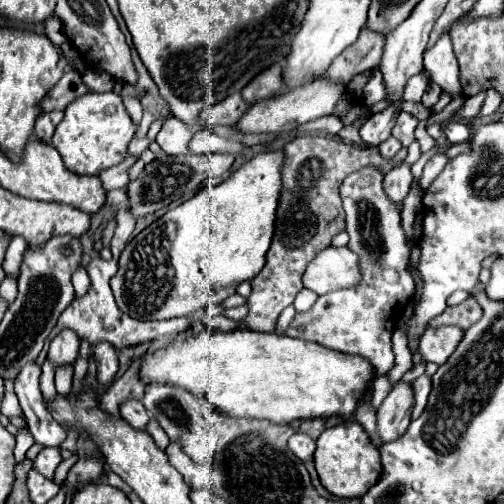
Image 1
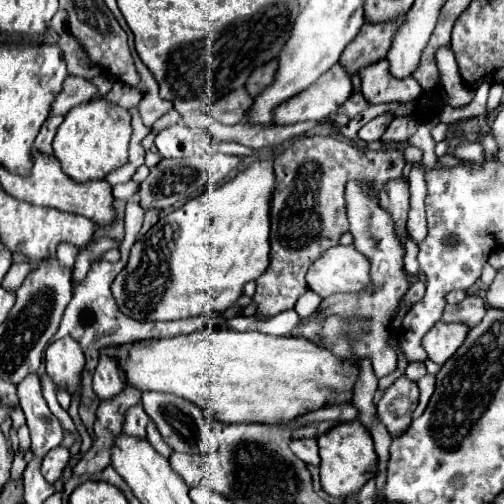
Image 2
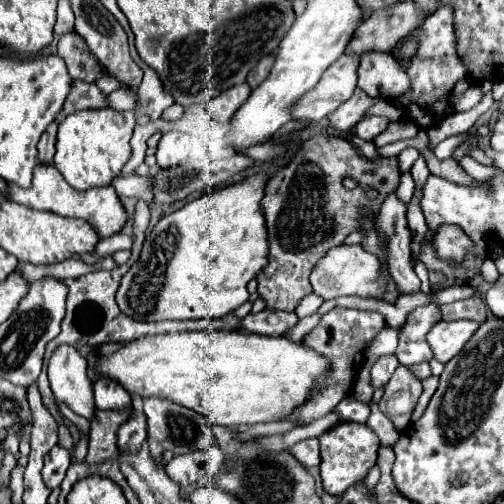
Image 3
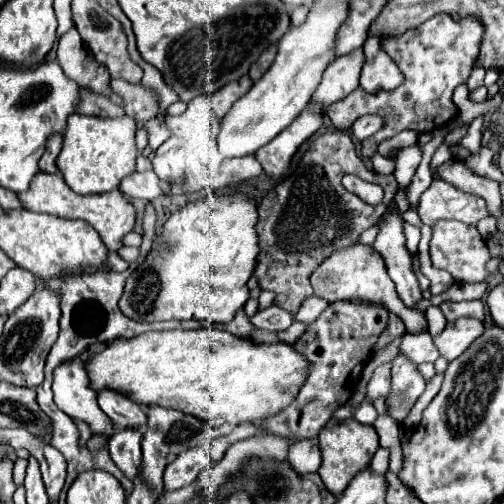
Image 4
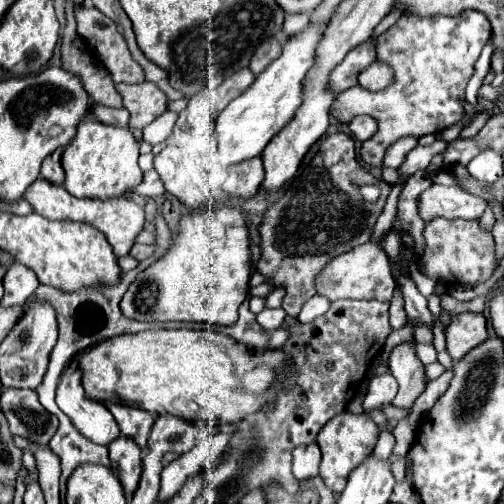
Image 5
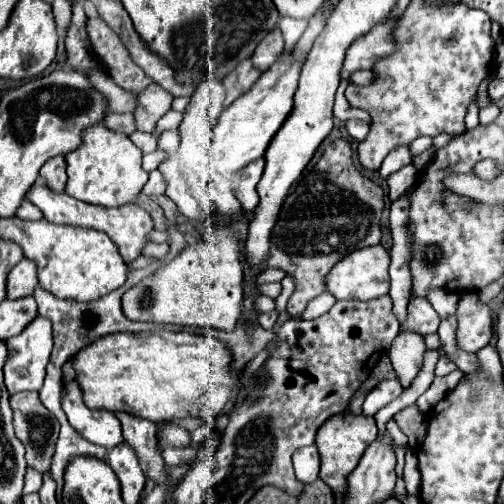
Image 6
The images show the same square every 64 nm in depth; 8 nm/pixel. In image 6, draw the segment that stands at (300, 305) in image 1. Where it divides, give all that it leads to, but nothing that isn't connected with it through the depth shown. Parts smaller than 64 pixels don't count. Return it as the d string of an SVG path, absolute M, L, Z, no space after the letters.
M324 292L322 296L314 298L312 304L308 304L308 308L306 308L306 312L302 314L302 318L310 320L310 318L316 318L316 316L322 316L322 314L328 312L334 304L336 304L336 298L334 298L330 292Z

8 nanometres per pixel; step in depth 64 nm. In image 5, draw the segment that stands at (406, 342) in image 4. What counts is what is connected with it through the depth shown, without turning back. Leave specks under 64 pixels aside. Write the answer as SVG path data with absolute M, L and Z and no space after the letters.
M416 344L416 354L418 354L418 358L422 360L424 366L436 362L436 350L434 350L432 344Z

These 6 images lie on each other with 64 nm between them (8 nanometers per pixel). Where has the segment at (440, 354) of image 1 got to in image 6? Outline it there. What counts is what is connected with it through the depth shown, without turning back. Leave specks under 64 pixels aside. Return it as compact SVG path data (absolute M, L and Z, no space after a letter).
M464 294L456 310L458 330L456 338L462 350L478 352L488 346L494 336L494 320L488 304L482 304L478 294Z

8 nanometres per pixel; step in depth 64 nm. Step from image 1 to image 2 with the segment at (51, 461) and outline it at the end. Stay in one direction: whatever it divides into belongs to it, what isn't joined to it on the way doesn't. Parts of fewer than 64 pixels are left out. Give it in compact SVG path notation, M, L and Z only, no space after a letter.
M56 446L44 456L40 470L42 470L42 476L48 480L48 484L54 484L56 480L62 478L62 472L68 460L70 460L70 450L64 446Z

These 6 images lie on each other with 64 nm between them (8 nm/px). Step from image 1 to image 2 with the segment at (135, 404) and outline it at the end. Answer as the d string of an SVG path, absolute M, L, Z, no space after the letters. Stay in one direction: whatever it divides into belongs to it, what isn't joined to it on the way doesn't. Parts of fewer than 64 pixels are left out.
M132 406L128 412L126 412L126 422L124 422L124 428L122 432L126 436L136 436L136 438L144 438L146 436L146 424L148 424L148 416L146 412L140 408L140 406Z

